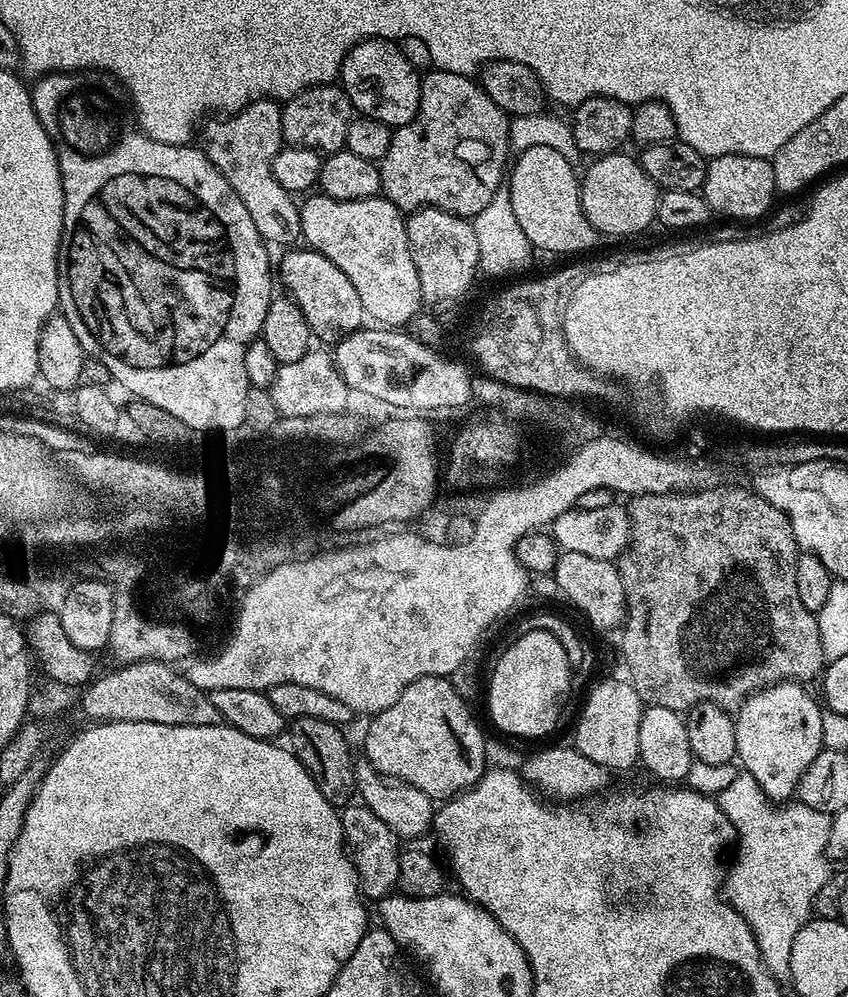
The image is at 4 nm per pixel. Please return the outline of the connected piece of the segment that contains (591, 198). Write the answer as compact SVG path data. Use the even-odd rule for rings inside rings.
M627 151L609 152L591 161L580 181L582 210L601 236L632 236L643 228L648 228L657 219L657 204L662 195L661 189L642 170L635 155L627 156Z

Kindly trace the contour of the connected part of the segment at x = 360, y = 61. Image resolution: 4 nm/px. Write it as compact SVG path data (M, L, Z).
M379 38L363 40L361 44L355 44L346 54L346 58L340 61L338 77L344 93L350 98L353 109L359 115L374 118L378 122L387 124L393 130L401 128L403 124L414 118L420 101L421 79L421 73L417 68L410 62L406 62L406 54L402 54L399 43Z

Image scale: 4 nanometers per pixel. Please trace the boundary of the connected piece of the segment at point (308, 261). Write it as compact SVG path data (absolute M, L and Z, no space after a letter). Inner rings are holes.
M294 250L285 251L288 253L281 258L280 268L278 264L278 280L279 283L280 280L284 283L283 291L291 296L292 301L302 310L313 337L317 341L329 340L329 342L335 342L341 336L349 336L350 333L358 331L365 323L366 317L362 306L362 298L358 298L358 290L354 290L350 278L346 278L346 274L342 274L342 270L338 270L338 266L334 266L334 262L330 262L330 258L326 258L322 254L311 250L303 250L304 252L290 251Z

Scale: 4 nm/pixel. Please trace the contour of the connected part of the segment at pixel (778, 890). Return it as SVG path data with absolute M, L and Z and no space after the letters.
M739 774L718 795L721 810L730 818L736 831L734 849L736 861L727 869L722 885L722 895L734 910L746 918L756 936L760 957L780 978L789 975L788 963L794 946L794 936L813 915L812 900L830 875L830 861L827 855L827 838L830 834L832 816L820 813L799 802L788 802L781 806L769 800L754 777Z

